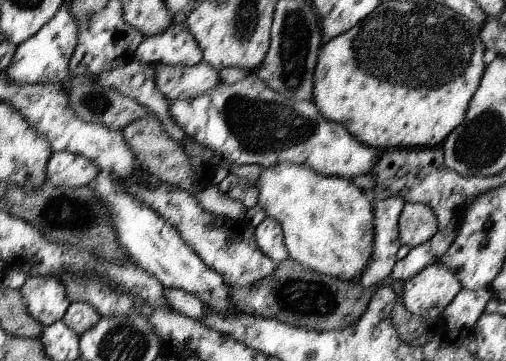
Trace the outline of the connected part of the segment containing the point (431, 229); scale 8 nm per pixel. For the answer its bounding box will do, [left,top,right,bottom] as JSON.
[398,203,438,249]

